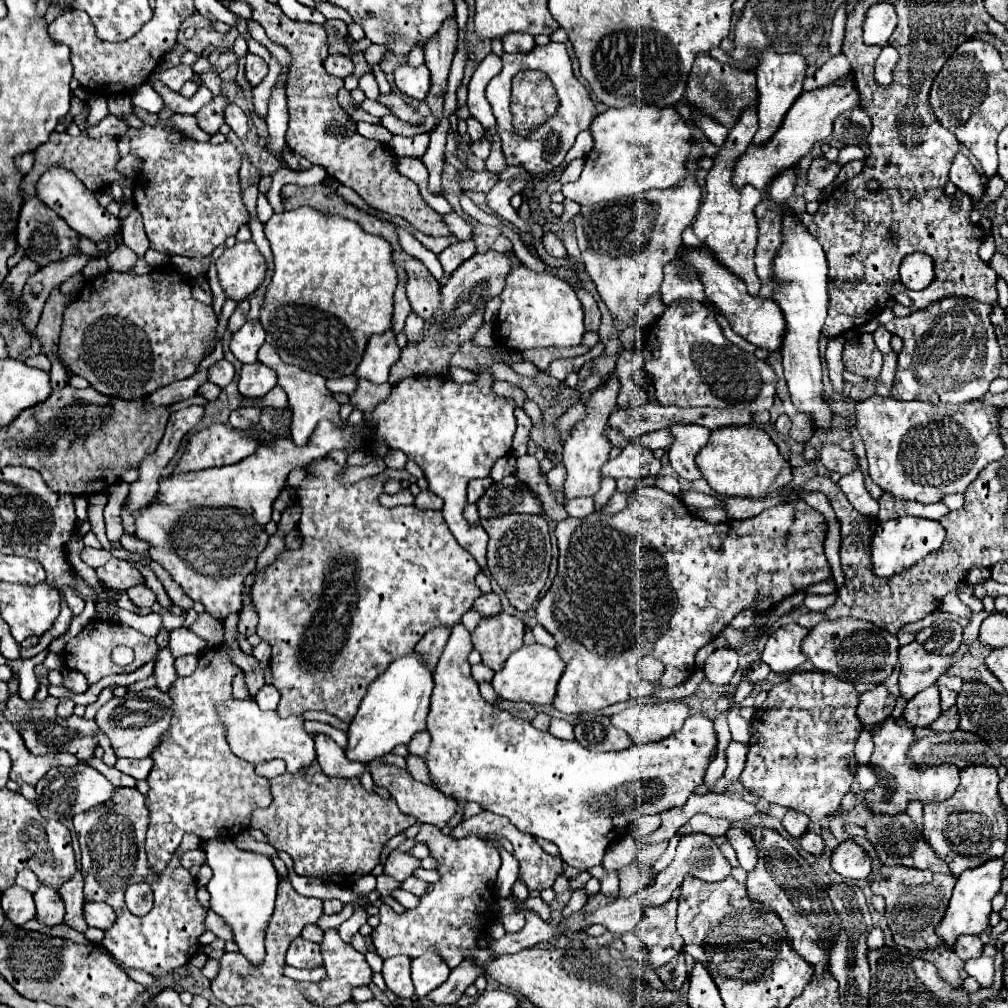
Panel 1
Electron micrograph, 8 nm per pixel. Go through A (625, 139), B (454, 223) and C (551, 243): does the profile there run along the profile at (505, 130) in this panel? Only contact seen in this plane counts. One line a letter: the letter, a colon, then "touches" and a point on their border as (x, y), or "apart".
A: touches (592, 120)
B: apart
C: apart

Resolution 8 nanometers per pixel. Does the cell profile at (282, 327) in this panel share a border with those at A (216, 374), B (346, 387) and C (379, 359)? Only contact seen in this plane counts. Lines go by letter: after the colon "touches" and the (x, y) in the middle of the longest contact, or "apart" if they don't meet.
A: apart
B: touches (340, 377)
C: touches (365, 347)

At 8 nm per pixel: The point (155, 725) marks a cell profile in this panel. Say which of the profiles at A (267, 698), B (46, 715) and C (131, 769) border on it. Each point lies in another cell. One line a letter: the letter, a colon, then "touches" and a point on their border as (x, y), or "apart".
A: apart
B: touches (96, 725)
C: touches (133, 758)

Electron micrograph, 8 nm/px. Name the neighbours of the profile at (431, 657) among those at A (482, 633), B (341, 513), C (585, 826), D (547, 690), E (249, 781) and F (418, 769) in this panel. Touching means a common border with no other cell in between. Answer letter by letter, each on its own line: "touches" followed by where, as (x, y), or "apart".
A: apart
B: touches (429, 631)
C: touches (442, 650)
D: apart
E: apart
F: apart

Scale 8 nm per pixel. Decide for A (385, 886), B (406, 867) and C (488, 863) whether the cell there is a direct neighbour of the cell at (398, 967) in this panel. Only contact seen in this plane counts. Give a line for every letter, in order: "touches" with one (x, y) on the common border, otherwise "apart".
A: apart
B: apart
C: touches (397, 955)

